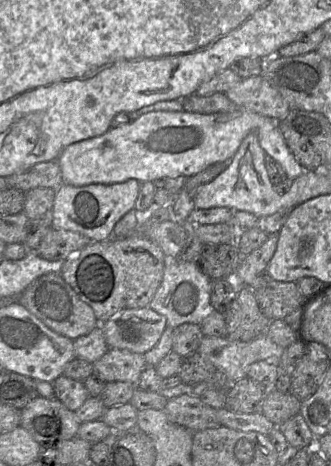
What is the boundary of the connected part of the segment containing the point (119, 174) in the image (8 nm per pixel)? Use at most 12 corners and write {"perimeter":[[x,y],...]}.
{"perimeter":[[151,111],[67,146],[64,184],[153,182],[229,163],[250,133],[289,180],[278,122]]}

